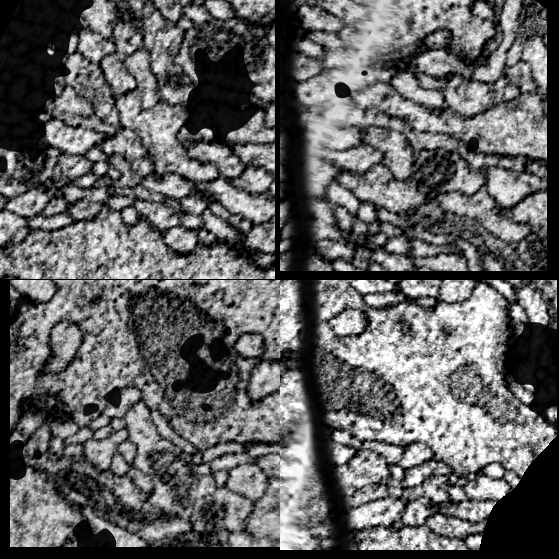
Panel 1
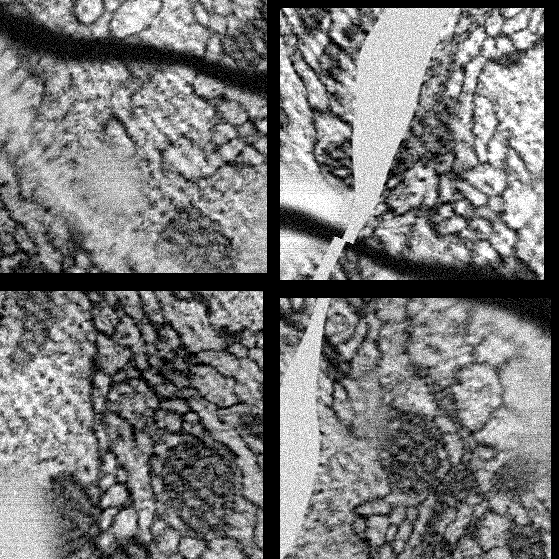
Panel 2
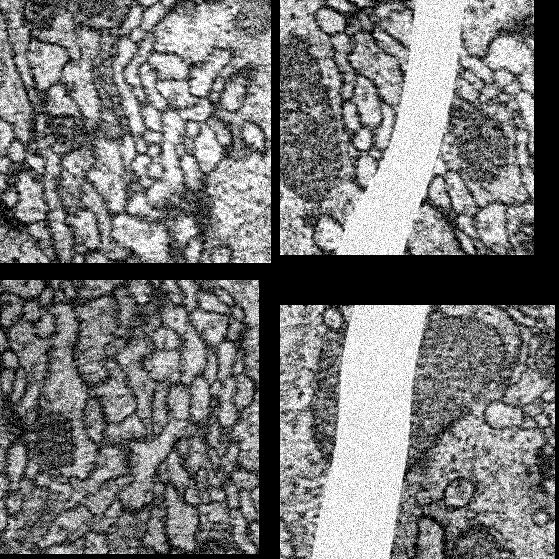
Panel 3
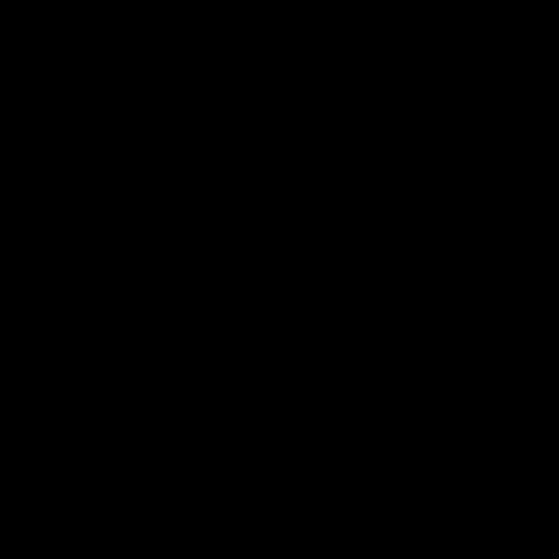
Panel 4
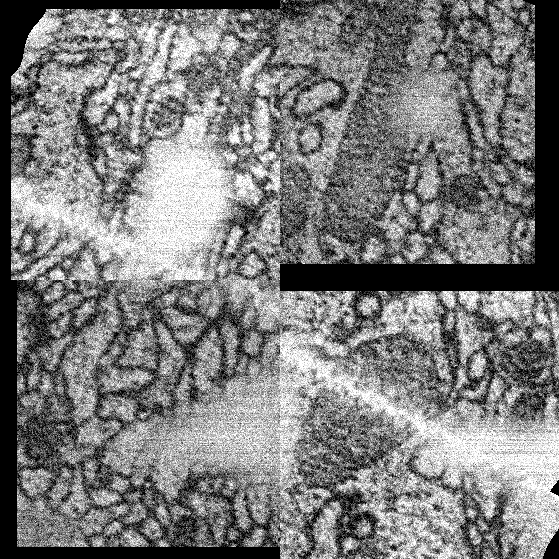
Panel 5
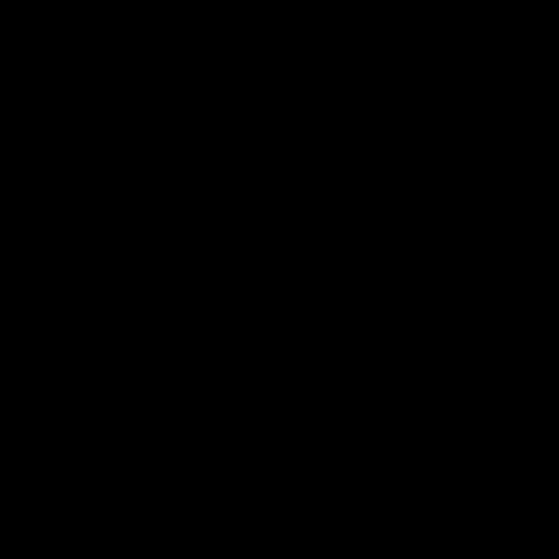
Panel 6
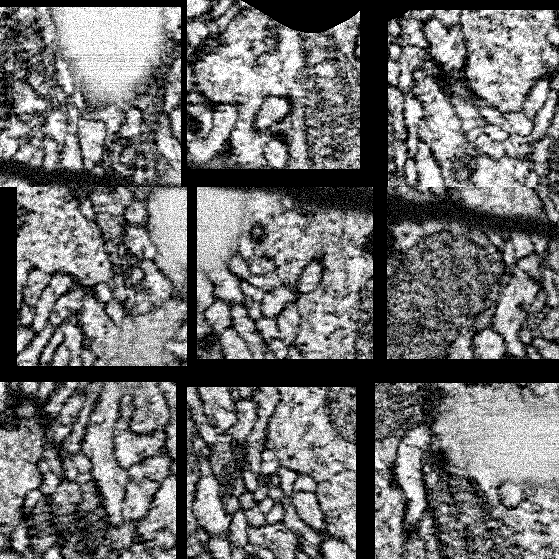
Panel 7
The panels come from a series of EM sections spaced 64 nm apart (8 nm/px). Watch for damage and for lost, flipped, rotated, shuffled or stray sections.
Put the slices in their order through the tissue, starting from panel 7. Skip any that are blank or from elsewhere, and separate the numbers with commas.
7, 5, 3, 1, 2

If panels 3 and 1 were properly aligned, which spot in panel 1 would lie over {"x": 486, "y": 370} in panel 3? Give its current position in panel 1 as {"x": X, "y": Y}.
{"x": 176, "y": 401}

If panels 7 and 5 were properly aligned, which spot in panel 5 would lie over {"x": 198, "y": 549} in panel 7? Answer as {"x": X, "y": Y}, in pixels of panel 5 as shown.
{"x": 141, "y": 495}

